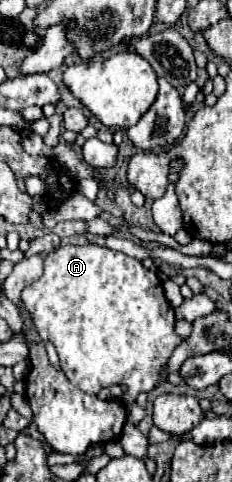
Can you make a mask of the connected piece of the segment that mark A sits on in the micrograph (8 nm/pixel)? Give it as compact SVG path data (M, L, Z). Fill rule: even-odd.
M65 245L49 253L45 257L45 273L23 289L21 301L31 313L41 339L55 345L61 371L89 395L97 395L103 387L125 385L125 403L133 403L137 393L147 393L157 387L161 369L167 365L179 341L183 341L175 333L175 311L163 295L159 275L135 257L99 245Z

